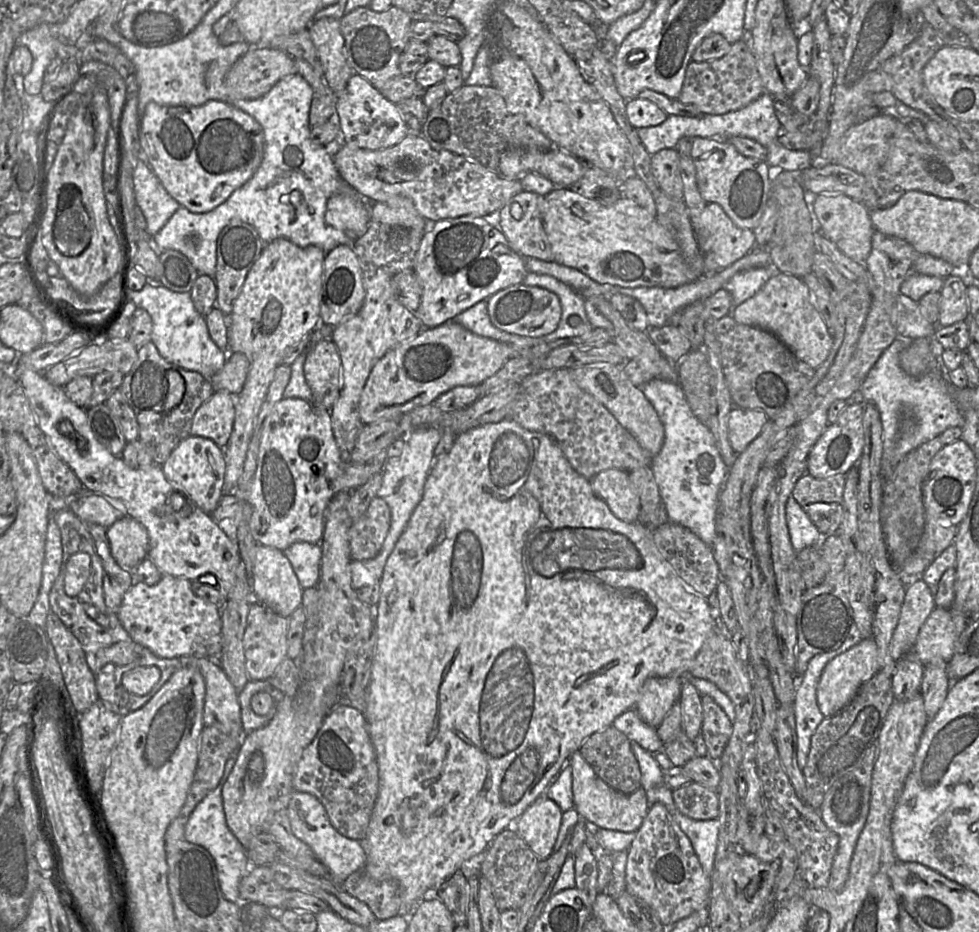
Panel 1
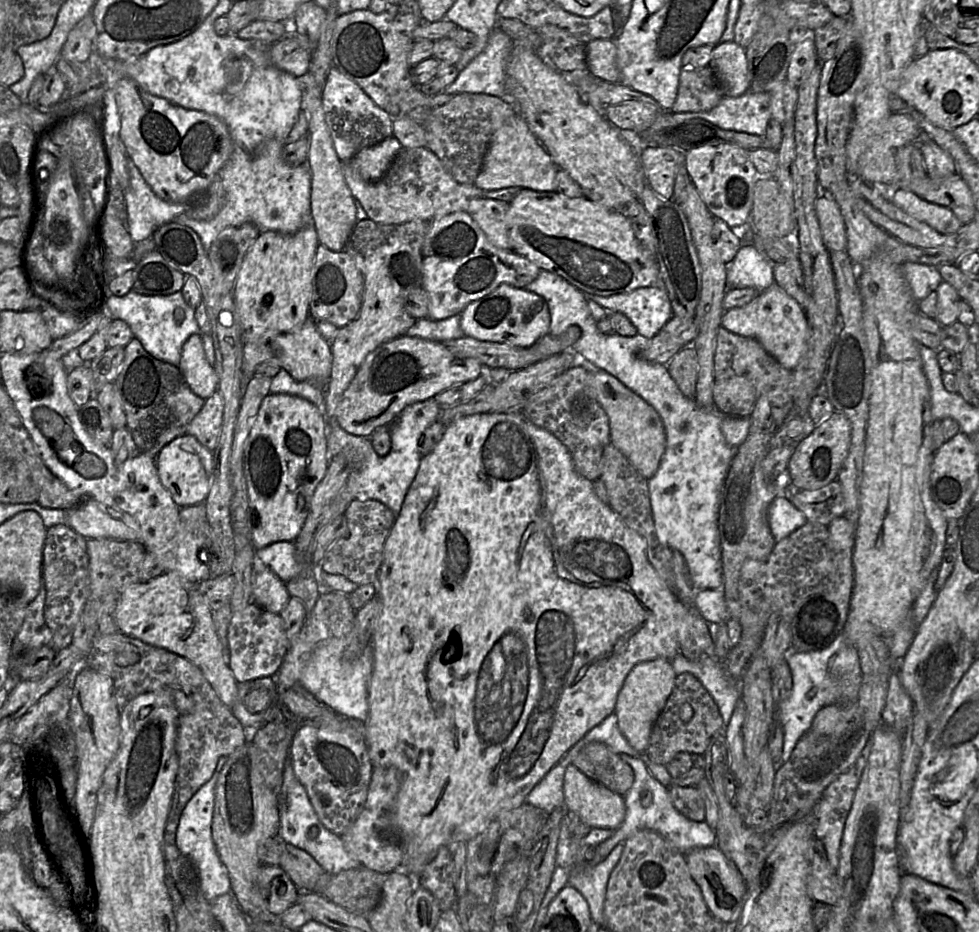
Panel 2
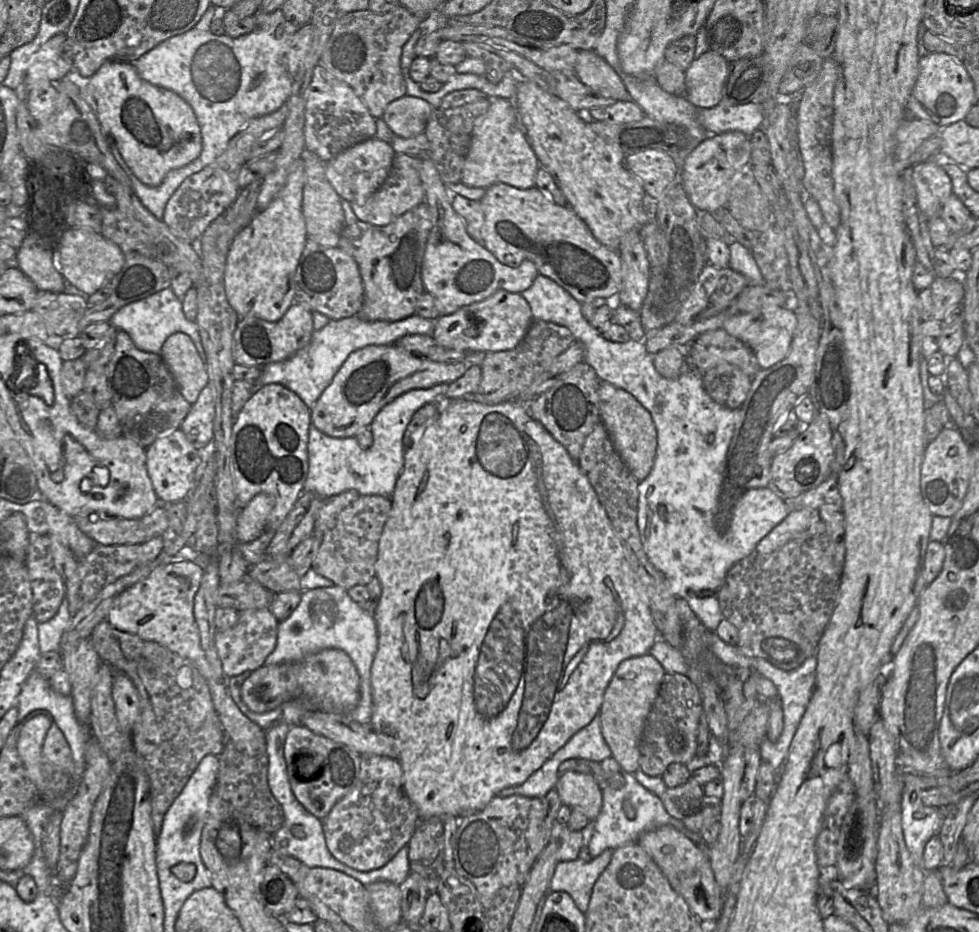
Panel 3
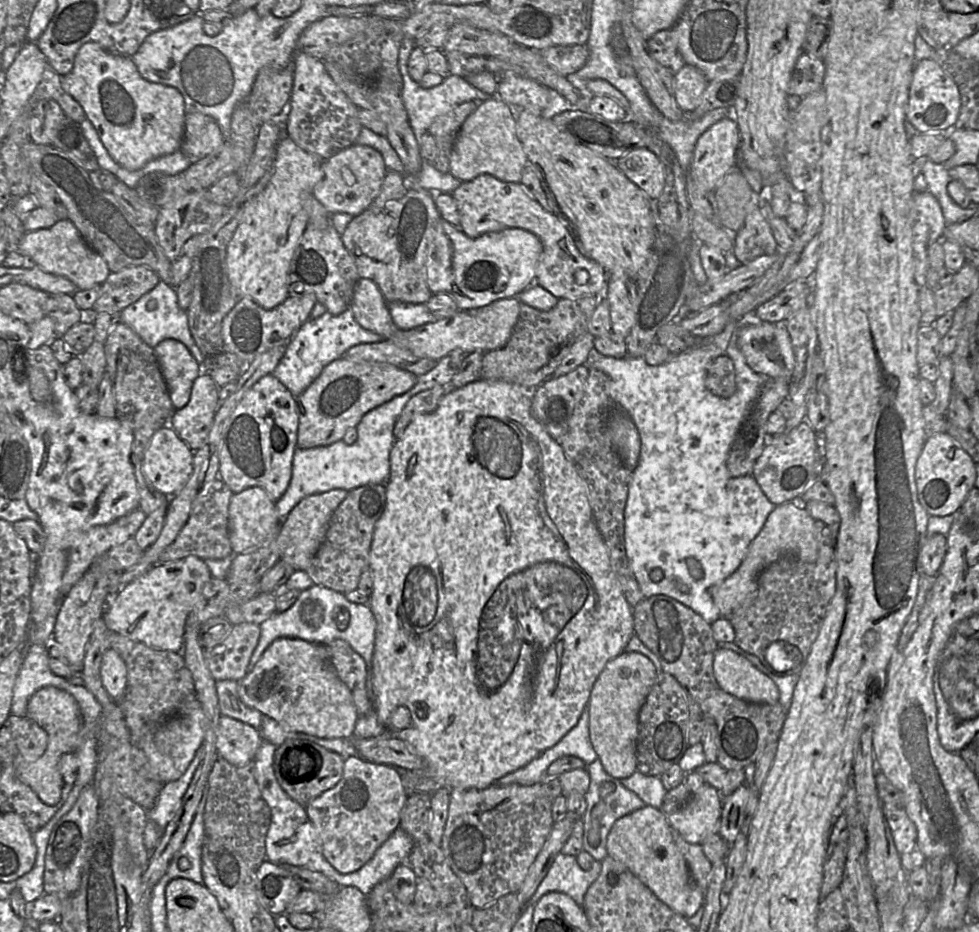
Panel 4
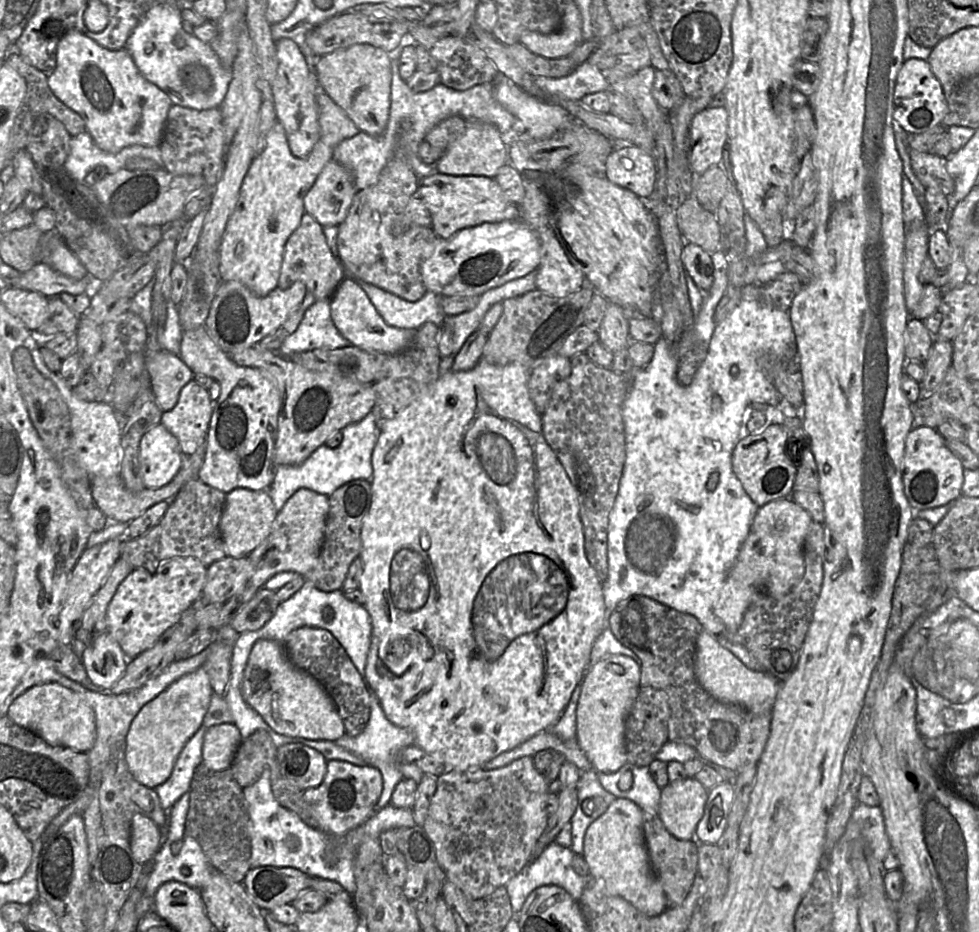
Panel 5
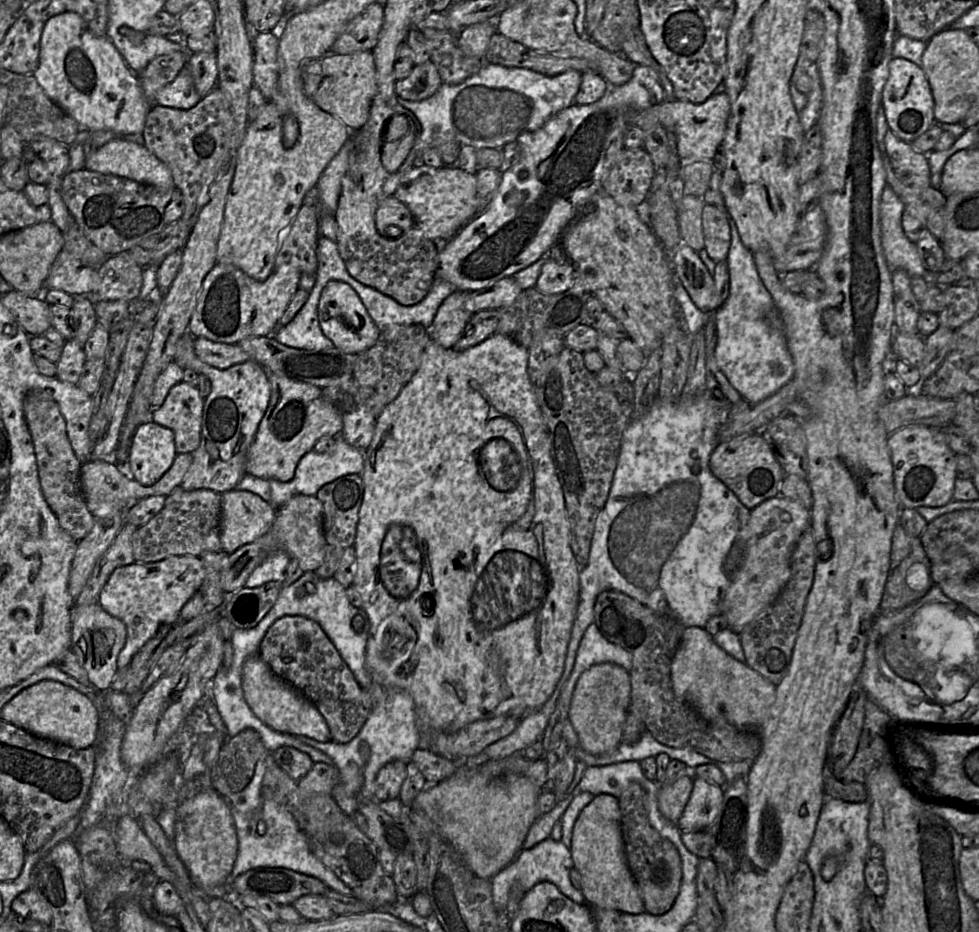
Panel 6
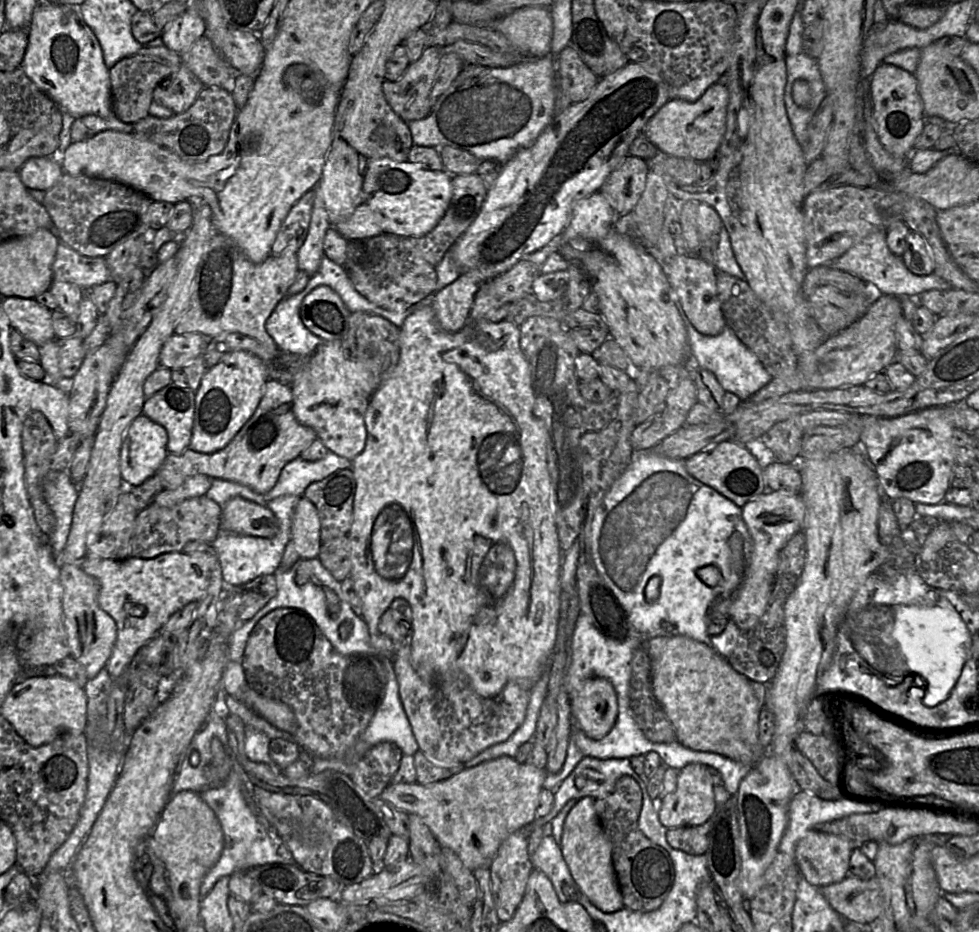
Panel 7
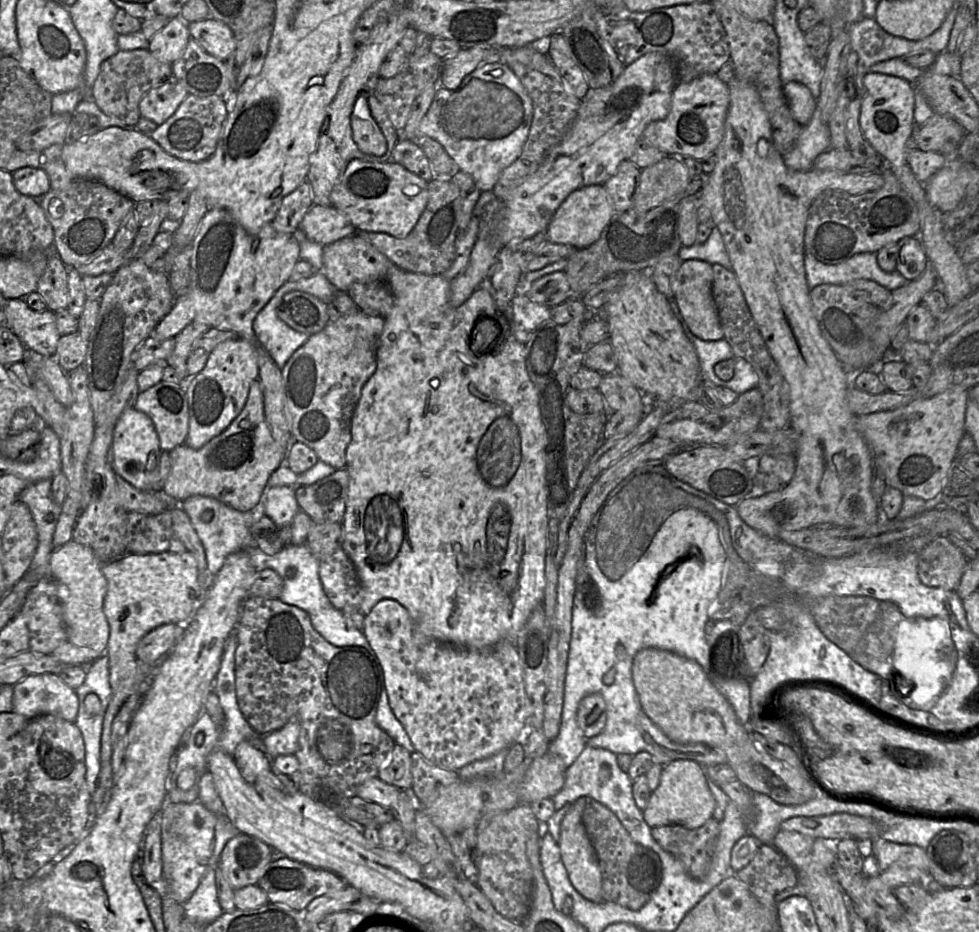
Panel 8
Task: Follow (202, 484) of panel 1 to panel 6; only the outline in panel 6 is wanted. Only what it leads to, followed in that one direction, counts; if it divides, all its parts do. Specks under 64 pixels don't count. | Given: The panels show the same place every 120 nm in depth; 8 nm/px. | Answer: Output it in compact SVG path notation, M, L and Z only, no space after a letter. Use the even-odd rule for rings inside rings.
M145 421L135 431L126 471L140 484L150 486L169 470L177 454L173 431Z

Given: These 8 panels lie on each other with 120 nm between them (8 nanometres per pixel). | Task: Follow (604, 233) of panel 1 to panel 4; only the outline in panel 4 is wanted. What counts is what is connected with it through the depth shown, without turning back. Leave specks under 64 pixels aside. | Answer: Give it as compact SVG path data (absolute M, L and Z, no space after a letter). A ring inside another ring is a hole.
M483 174L470 181L462 181L451 195L459 211L458 227L471 238L507 228L520 228L535 234L543 244L535 282L558 299L606 293L608 275L604 268L579 252L569 230L557 215L544 208L520 183L504 182Z

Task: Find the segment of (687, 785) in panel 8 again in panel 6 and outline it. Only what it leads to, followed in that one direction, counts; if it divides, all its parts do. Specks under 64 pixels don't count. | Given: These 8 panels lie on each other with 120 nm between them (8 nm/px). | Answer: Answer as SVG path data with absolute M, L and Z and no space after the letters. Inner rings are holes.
M694 777L693 789L682 816L676 823L682 832L706 830L716 819L724 797L724 788Z

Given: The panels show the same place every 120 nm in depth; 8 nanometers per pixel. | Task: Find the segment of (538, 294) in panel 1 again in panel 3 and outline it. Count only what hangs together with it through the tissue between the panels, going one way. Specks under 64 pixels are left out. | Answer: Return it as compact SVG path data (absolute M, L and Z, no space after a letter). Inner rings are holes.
M498 290L489 298L460 308L435 320L432 337L443 347L469 353L492 353L514 349L524 338L534 317L520 293Z

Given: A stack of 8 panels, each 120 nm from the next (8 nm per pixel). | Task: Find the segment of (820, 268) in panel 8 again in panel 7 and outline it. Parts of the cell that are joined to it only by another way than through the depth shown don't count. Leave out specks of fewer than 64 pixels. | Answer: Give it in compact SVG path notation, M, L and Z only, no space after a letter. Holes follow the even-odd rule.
M876 231L850 248L831 265L822 266L831 266L832 268L858 276L862 280L874 284L882 294L919 296L932 289L946 291L952 288L948 281L934 273L929 275L916 275L912 273L905 266L902 256L891 252L887 245L886 237L887 231Z

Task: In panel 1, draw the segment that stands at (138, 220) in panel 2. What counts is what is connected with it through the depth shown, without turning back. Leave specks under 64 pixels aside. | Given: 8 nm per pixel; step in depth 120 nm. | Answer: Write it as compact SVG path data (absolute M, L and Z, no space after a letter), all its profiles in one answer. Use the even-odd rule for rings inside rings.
M139 159L136 162L133 182L135 199L145 217L147 232L153 236L178 211L180 205L166 191L150 166Z

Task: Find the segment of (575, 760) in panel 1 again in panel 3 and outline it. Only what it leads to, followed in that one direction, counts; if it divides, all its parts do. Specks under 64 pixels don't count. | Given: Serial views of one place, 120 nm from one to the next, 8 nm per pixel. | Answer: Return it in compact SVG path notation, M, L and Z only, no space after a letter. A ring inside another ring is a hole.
M568 770L559 776L556 789L561 801L582 811L589 822L599 815L603 802L602 789L592 776Z

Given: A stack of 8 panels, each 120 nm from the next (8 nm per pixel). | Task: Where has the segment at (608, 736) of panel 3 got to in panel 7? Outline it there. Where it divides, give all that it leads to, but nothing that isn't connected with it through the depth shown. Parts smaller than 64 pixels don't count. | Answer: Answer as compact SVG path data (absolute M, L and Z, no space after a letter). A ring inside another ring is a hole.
M590 678L571 700L571 715L575 725L590 739L604 738L618 716L617 694L605 678Z

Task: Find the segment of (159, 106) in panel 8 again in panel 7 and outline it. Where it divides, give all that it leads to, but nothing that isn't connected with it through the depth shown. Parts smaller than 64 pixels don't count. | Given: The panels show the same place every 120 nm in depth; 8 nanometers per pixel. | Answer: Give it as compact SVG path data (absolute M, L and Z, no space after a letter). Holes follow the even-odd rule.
M185 65L163 80L153 91L153 101L178 114L190 108L204 88L199 78Z

